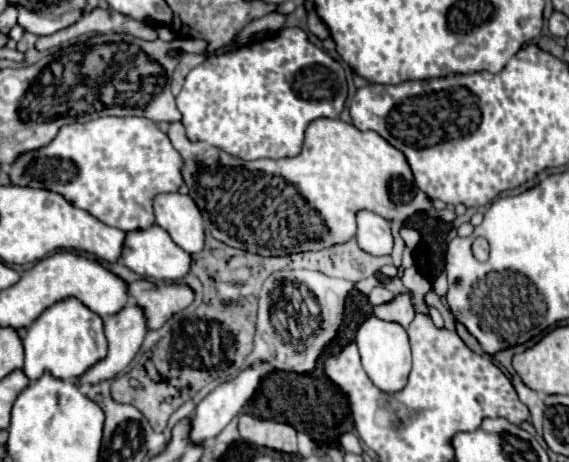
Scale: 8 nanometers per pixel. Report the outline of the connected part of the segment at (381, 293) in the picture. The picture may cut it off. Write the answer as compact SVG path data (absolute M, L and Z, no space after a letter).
M376 287L370 295L368 295L368 299L370 299L370 303L372 305L382 305L382 303L390 303L392 299L394 299L396 295L392 293L392 291L388 291L388 289L384 289L384 287Z

